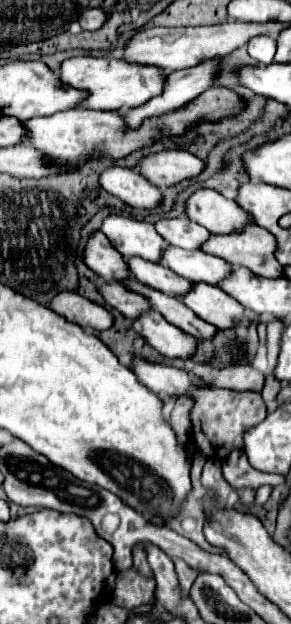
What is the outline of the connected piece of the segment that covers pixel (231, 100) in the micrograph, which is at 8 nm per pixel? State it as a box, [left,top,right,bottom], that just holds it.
[24,87,246,161]

